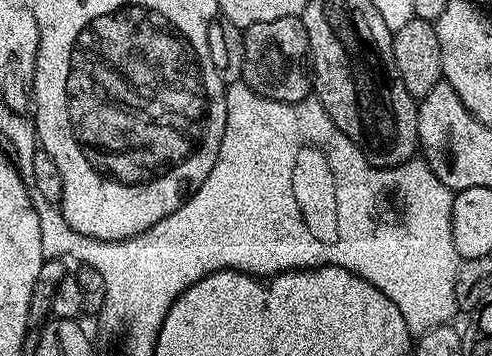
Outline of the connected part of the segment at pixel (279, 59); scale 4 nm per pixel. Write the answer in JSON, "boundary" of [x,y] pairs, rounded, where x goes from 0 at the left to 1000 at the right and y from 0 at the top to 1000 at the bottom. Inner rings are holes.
{"boundary":[[[604,45],[520,62],[492,93],[496,174],[492,225],[520,261],[561,287],[600,292],[624,278],[638,242],[638,185],[630,177],[630,110],[618,62]]]}

